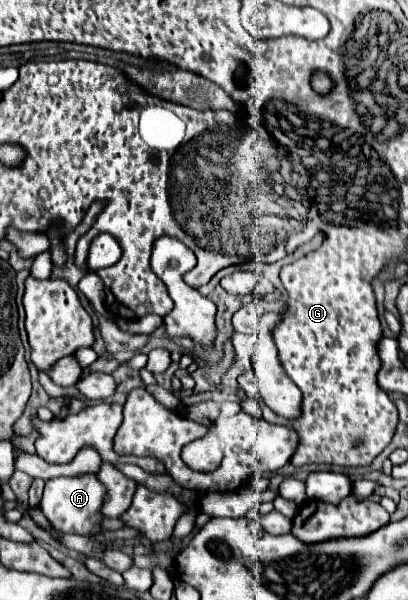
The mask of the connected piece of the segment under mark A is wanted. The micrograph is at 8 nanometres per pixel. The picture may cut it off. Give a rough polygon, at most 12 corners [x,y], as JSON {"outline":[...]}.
{"outline":[[97,474],[45,482],[39,508],[65,534],[103,534]]}

